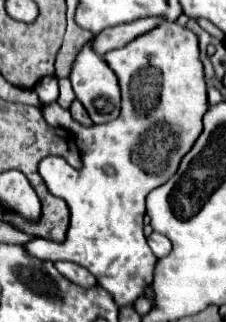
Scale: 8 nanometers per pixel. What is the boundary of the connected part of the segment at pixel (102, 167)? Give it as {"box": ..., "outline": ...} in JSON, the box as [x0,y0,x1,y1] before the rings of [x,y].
{"box":[26,20,208,306],"outline":[[[166,20],[158,28],[132,40],[128,46],[108,52],[104,58],[110,64],[110,68],[116,72],[122,88],[122,112],[116,120],[84,128],[76,124],[70,112],[60,108],[56,102],[42,104],[40,108],[44,120],[50,126],[66,126],[70,128],[70,132],[74,132],[76,144],[80,144],[82,168],[80,170],[72,168],[60,156],[48,156],[39,163],[38,172],[44,178],[48,190],[54,196],[64,198],[70,208],[70,228],[62,244],[35,238],[26,244],[26,250],[38,260],[52,260],[52,262],[68,260],[84,266],[90,274],[96,276],[102,288],[112,292],[116,304],[124,306],[124,304],[134,304],[134,300],[142,296],[144,290],[152,284],[154,264],[158,260],[144,236],[142,218],[146,214],[146,196],[174,176],[180,160],[194,146],[196,138],[202,132],[202,116],[208,110],[208,94],[204,84],[204,66],[200,60],[198,36],[192,30],[178,26],[176,22]]]}

